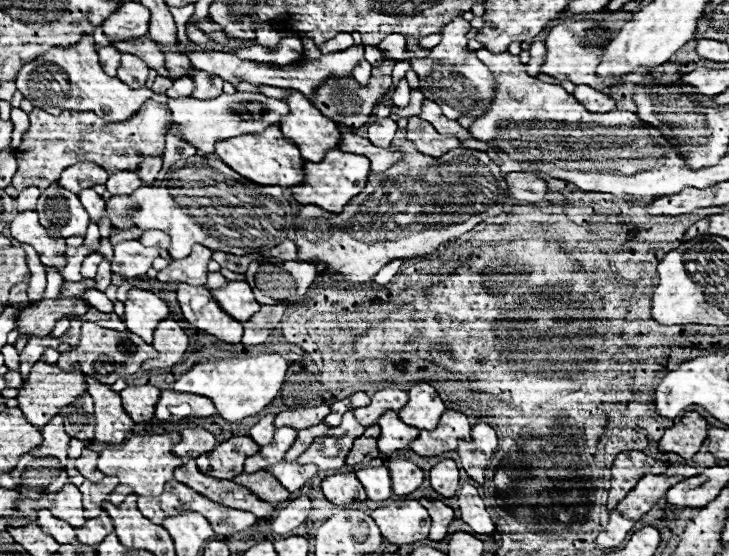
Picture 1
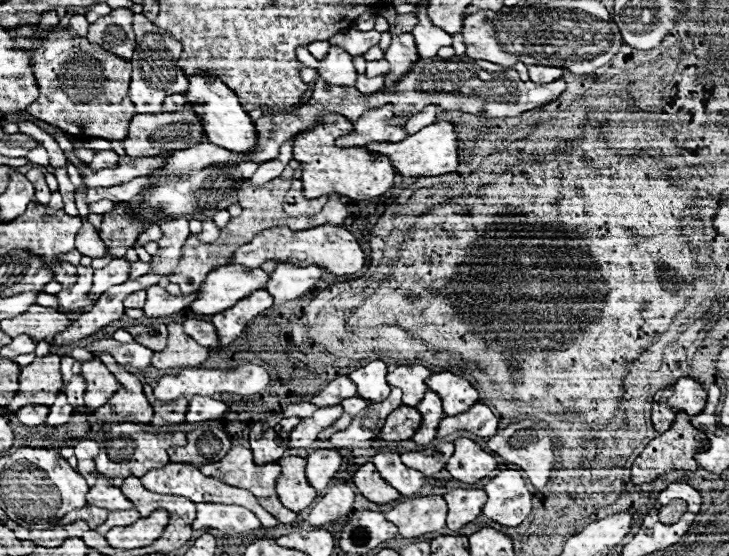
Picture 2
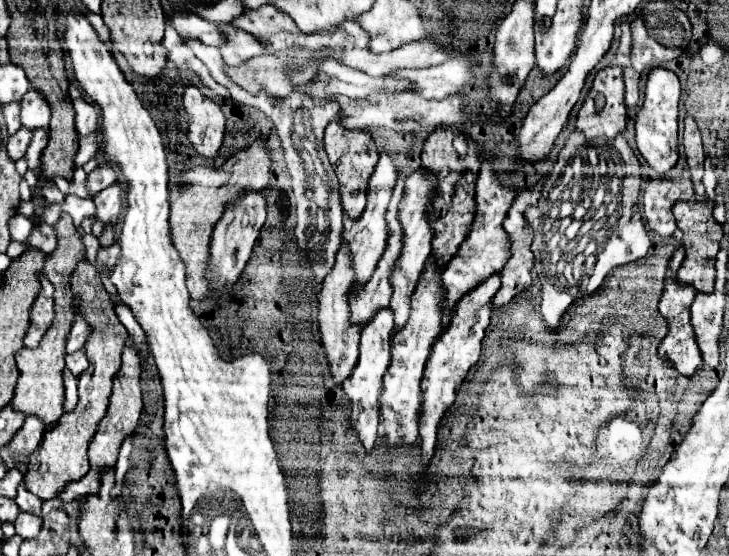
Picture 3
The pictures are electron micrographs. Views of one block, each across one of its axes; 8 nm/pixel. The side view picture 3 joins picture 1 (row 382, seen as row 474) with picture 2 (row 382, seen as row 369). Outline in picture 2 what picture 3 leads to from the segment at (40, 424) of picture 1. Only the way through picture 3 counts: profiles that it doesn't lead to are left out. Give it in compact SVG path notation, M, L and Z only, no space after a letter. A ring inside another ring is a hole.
M98 358L82 362L82 376L88 382L83 396L84 404L91 411L106 404L110 396L114 396L114 392L118 392L120 388L120 382Z

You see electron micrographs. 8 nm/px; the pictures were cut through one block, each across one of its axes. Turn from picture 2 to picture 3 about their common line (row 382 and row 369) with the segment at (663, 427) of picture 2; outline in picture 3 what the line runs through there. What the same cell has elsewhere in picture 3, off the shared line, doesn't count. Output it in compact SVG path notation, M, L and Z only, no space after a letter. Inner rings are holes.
M674 278L674 280L666 280L664 294L662 294L660 304L658 304L660 314L668 322L668 334L660 342L658 354L660 354L660 358L666 358L682 376L694 376L698 372L698 368L702 368L702 354L698 352L696 336L694 336L694 330L692 330L692 324L690 324L690 304L692 304L694 296L696 296L696 292L694 292L692 286L680 284Z

